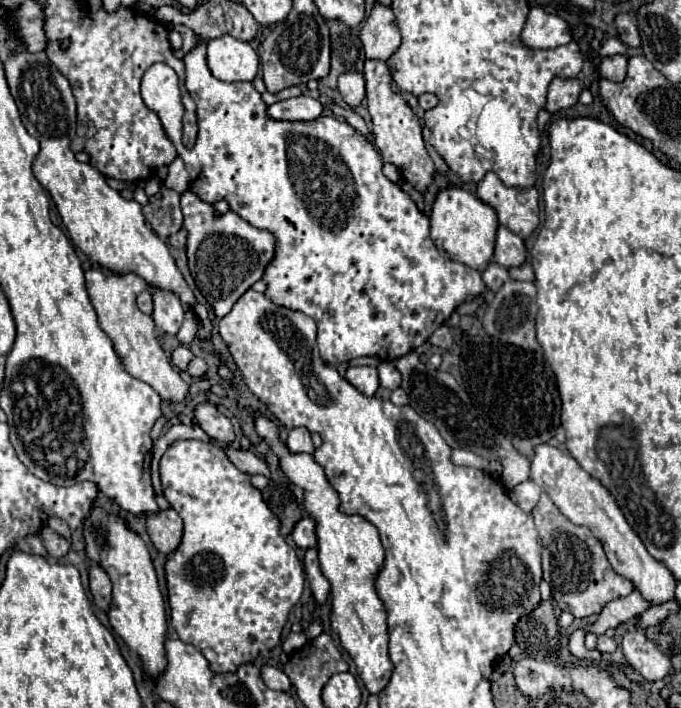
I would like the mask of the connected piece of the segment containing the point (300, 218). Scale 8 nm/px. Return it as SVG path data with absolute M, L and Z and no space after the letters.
M198 37L196 47L190 53L186 53L186 57L184 57L186 89L188 89L190 97L194 99L194 103L198 107L198 111L196 111L198 113L198 139L196 139L194 149L186 149L182 145L182 101L180 101L180 95L178 95L178 81L176 81L176 73L174 73L172 67L168 67L164 63L156 63L144 73L144 77L142 77L142 99L144 99L146 107L158 115L164 133L174 143L174 147L178 151L178 157L184 161L186 171L190 175L190 187L188 189L194 195L198 195L198 199L202 199L204 203L226 201L230 205L230 211L238 213L244 221L248 221L250 225L254 225L258 229L266 229L266 231L276 235L278 249L276 249L274 261L266 269L266 277L262 277L268 283L266 297L270 297L276 305L282 305L282 307L288 307L288 309L294 309L294 311L302 311L304 315L308 315L316 321L320 357L328 365L344 363L344 361L364 357L364 355L376 355L382 361L398 359L398 357L414 351L422 343L426 343L430 339L430 335L456 311L458 305L484 295L486 283L482 281L480 271L476 271L472 267L466 267L462 263L456 263L448 257L444 259L440 255L434 241L430 239L428 217L416 207L416 203L412 201L412 197L408 193L404 193L396 183L392 183L382 173L382 157L376 151L376 147L364 135L360 135L348 123L338 121L336 117L330 117L330 115L322 115L314 121L278 121L278 119L272 119L268 115L268 105L262 101L262 95L254 89L252 83L224 83L224 81L220 81L212 75L212 71L208 69L208 61L206 61L206 43L208 41L204 37Z

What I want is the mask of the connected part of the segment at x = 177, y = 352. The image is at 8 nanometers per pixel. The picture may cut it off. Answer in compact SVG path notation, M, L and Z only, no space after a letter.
M184 345L174 349L174 353L172 353L172 365L178 367L180 371L186 371L192 359L194 359L194 353L188 347L184 347Z

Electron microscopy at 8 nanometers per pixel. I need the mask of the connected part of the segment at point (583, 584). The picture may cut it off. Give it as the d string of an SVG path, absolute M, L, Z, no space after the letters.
M544 491L540 495L540 501L536 509L532 511L540 543L550 553L550 571L552 571L552 599L562 611L570 611L576 619L584 619L590 615L598 615L600 609L610 601L624 595L630 595L634 591L634 583L622 575L618 575L604 553L602 543L592 535L588 527L574 525L570 519L566 519L560 509L552 503L550 495Z

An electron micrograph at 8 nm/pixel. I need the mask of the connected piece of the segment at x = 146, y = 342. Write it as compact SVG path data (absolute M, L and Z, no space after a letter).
M86 271L86 287L92 305L96 307L100 327L112 337L114 347L118 355L124 361L124 367L130 375L136 379L148 383L164 401L182 401L188 393L188 385L180 379L180 373L170 365L168 357L164 355L160 341L156 337L154 321L144 315L136 307L136 297L144 289L148 289L148 283L136 275L136 273L106 273L106 271Z

